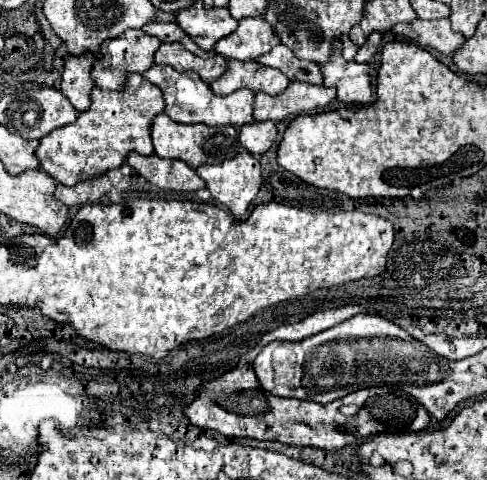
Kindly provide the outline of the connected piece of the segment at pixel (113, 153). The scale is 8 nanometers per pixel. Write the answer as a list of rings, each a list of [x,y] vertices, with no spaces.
[[[128,73],[124,89],[120,91],[102,91],[98,87],[90,93],[92,105],[70,125],[58,127],[40,139],[36,157],[40,167],[48,171],[62,185],[76,185],[78,181],[102,175],[108,169],[116,169],[126,161],[130,151],[140,155],[152,155],[150,123],[154,115],[164,111],[162,91],[148,83],[140,73]]]

